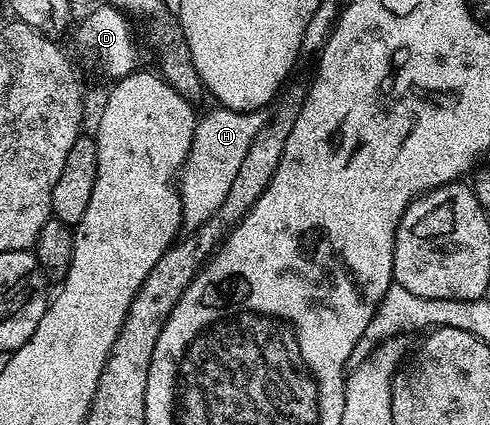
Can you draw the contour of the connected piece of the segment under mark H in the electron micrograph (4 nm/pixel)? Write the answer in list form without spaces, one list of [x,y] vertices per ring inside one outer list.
[[[217,106],[216,111],[208,111],[199,116],[196,133],[188,160],[184,162],[178,176],[180,200],[184,206],[183,226],[195,229],[202,226],[226,201],[234,177],[238,177],[238,165],[266,124],[264,111],[232,111],[228,107]]]

